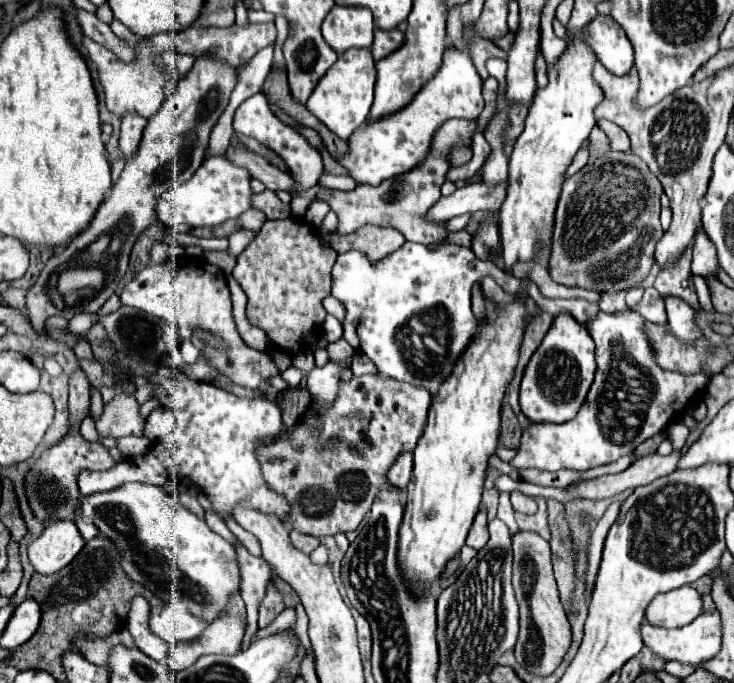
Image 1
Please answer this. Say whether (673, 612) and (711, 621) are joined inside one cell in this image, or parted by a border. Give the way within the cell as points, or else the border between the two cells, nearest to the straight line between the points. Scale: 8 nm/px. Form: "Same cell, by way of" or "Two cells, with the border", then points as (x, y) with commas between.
Two cells, with the border (646, 623), (656, 627), (682, 628), (684, 625), (692, 623), (694, 619), (702, 614)

